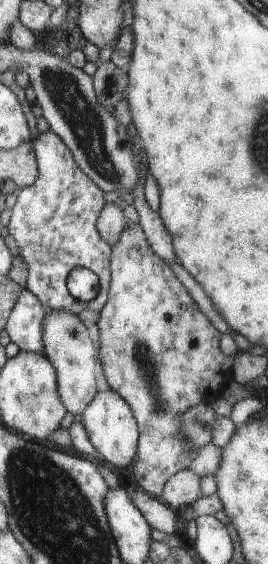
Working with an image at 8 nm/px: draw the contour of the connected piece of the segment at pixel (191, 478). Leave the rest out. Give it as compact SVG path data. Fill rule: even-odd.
M189 469L177 472L165 484L162 500L174 508L179 508L179 511L184 510L201 496L201 478L196 472Z

